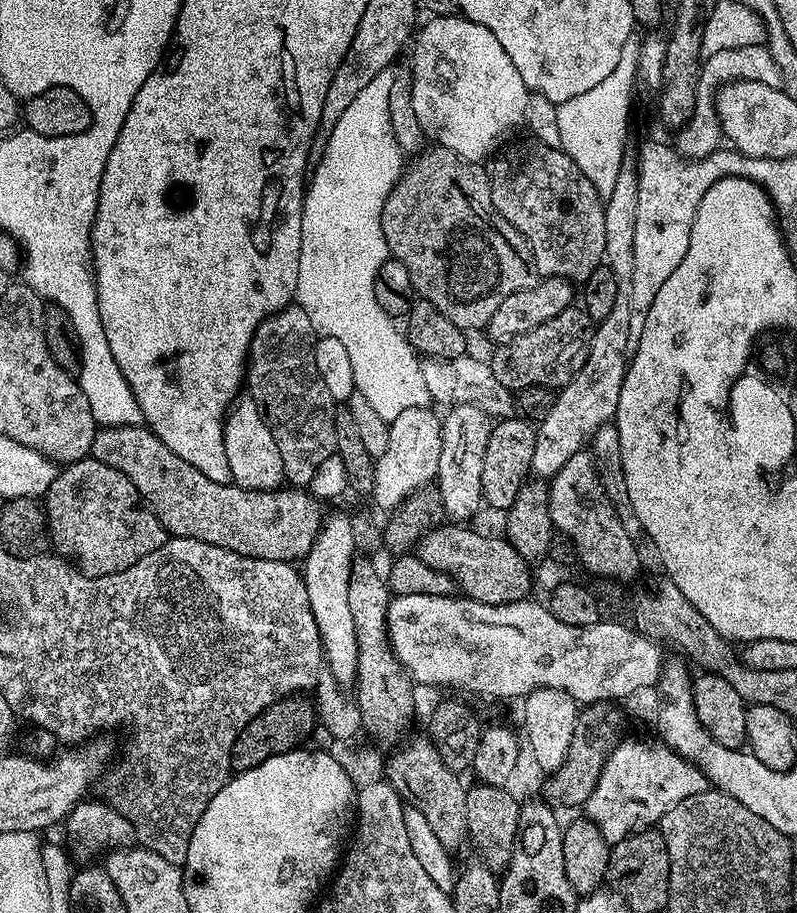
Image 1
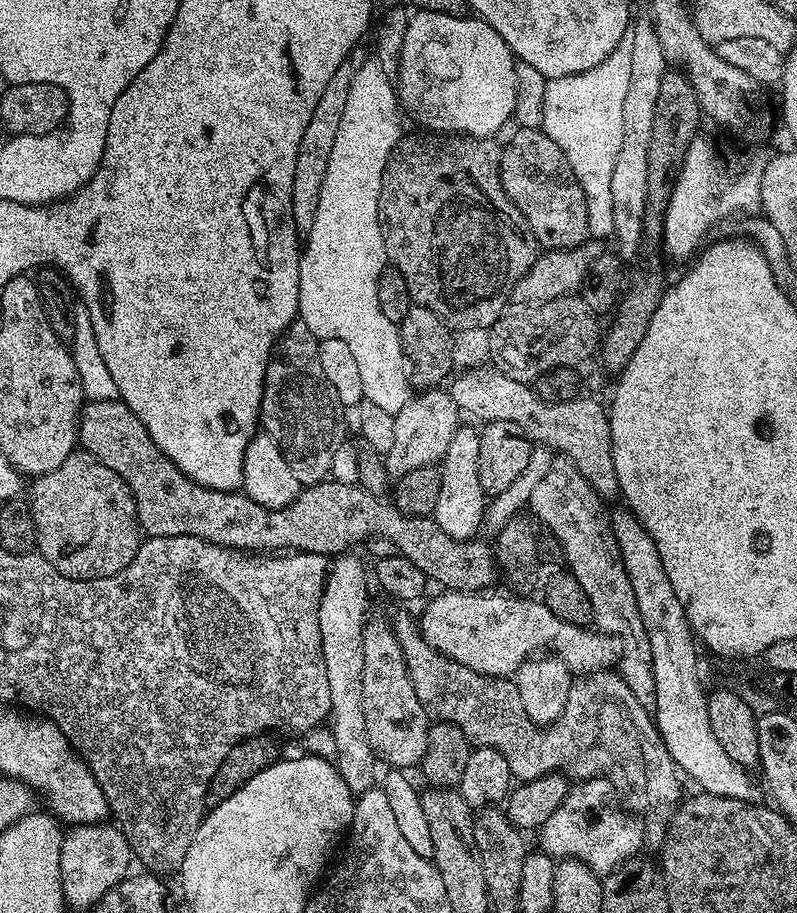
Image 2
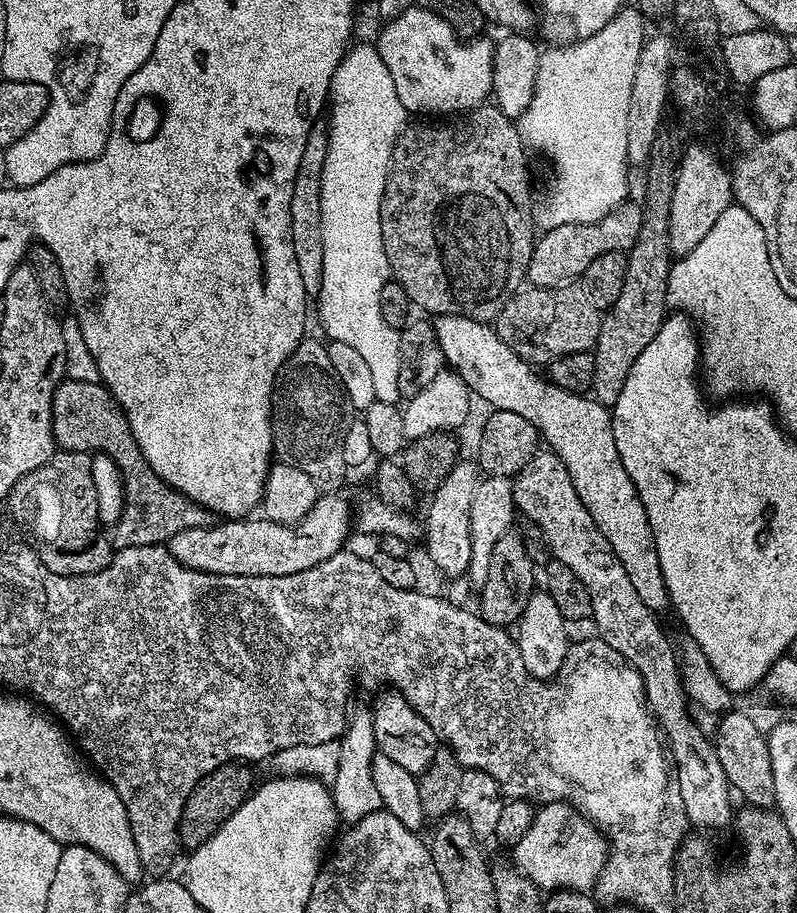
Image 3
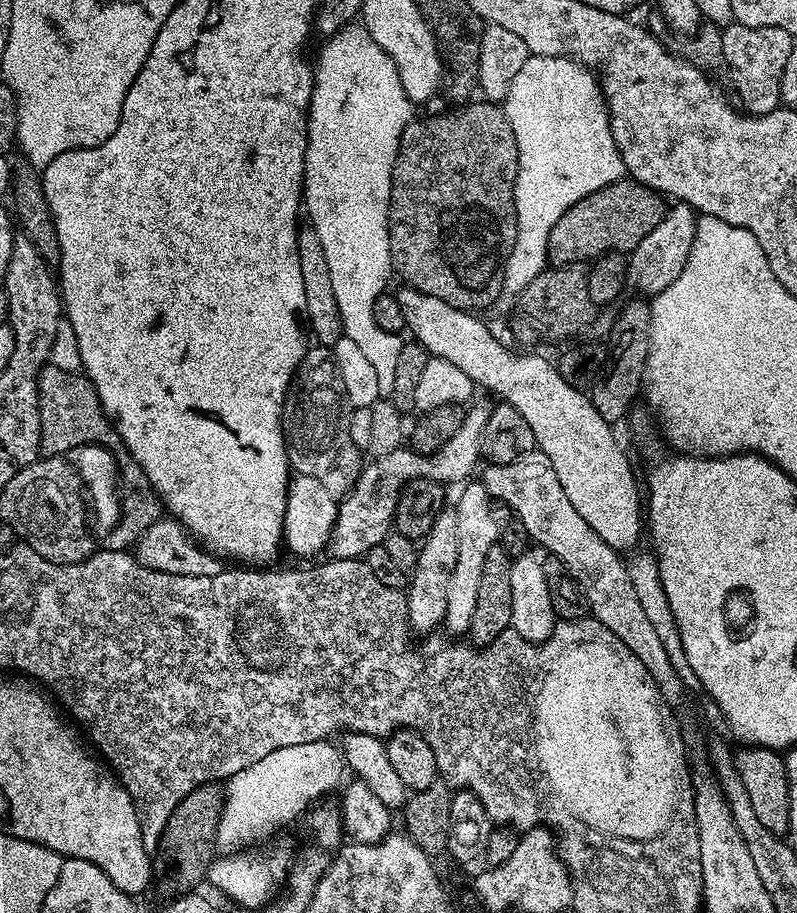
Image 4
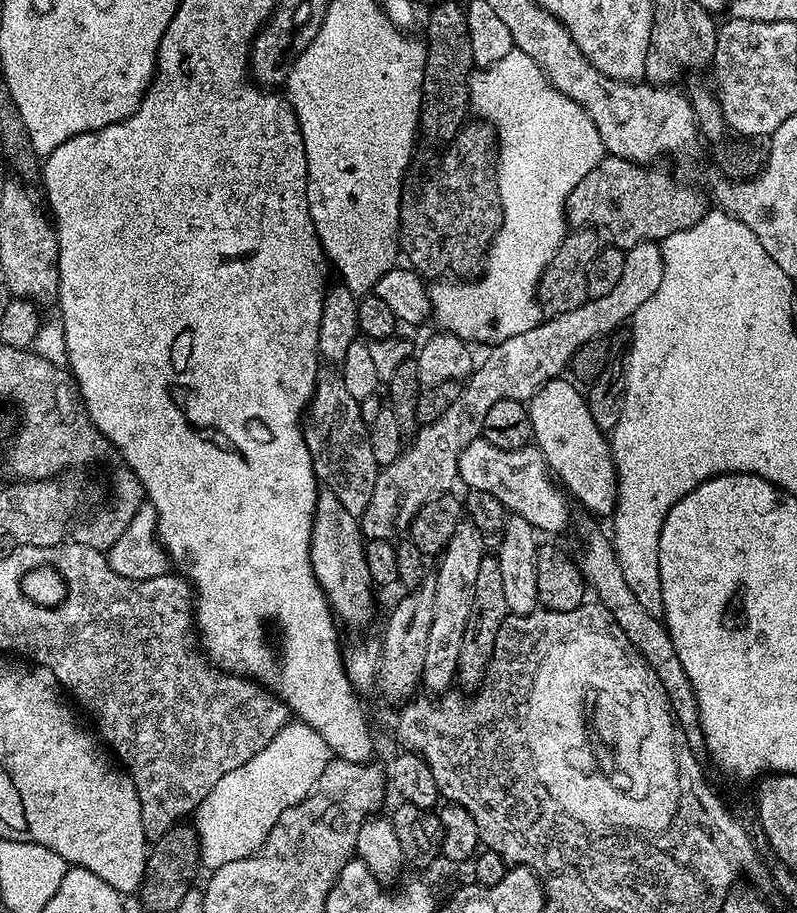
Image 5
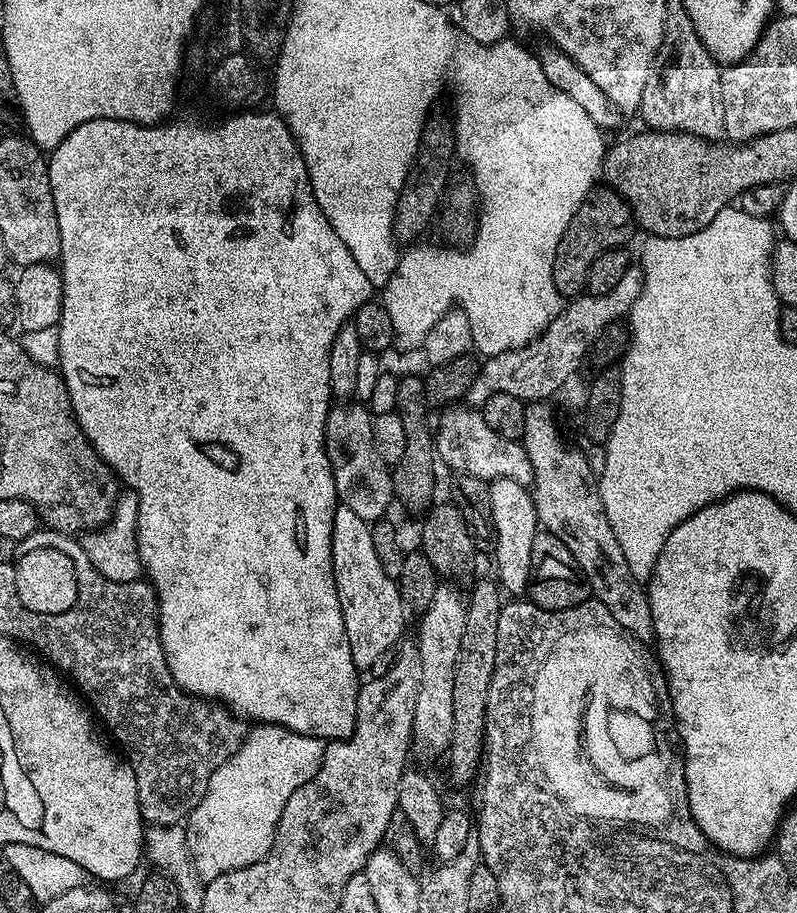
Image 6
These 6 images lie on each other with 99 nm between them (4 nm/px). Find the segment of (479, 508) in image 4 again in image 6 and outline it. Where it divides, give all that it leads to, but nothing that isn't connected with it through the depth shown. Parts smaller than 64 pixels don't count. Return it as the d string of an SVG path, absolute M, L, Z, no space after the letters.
M442 582L434 590L434 602L423 609L420 634L414 638L416 652L422 658L422 690L414 706L413 741L428 752L443 753L452 743L454 730L454 662L458 662L458 645L462 643L462 630L466 630L465 593L454 585Z

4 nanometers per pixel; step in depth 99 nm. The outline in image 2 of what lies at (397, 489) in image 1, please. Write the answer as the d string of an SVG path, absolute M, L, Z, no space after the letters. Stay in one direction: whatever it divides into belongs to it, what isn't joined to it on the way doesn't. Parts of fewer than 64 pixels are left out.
M424 390L413 395L408 404L395 413L394 443L384 456L384 465L388 468L389 477L399 478L415 468L439 465L450 446L450 438L454 438L456 433L456 416L458 417L458 409L452 401L451 391Z

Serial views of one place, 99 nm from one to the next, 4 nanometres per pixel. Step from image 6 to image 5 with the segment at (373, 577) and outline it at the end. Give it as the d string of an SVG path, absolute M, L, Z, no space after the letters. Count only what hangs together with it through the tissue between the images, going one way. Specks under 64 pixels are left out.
M327 490L316 497L316 509L312 519L312 541L310 558L316 581L328 594L328 602L341 625L364 628L376 616L376 596L372 593L374 581L370 566L366 562L364 534L357 517L342 506L340 499Z

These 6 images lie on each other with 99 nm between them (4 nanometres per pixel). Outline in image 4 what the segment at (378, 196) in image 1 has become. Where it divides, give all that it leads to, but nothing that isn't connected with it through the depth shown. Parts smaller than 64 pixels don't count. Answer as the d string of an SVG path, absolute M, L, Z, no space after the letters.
M353 22L339 32L327 37L328 45L314 60L314 79L312 81L312 97L308 103L308 145L304 159L304 191L302 204L309 216L310 226L318 234L322 242L322 250L326 250L326 266L330 266L330 283L334 286L334 300L338 302L338 314L342 318L344 335L357 344L367 360L374 366L378 378L378 390L381 397L391 397L394 390L394 369L398 362L398 354L402 354L405 341L395 332L382 330L378 322L374 322L374 302L380 296L376 290L360 288L364 280L360 280L360 258L358 252L352 252L352 186L362 186L364 174L378 178L376 182L392 189L396 186L393 176L394 162L400 149L402 130L414 119L414 105L406 98L406 90L402 90L402 78L398 78L398 66L374 42L368 29Z

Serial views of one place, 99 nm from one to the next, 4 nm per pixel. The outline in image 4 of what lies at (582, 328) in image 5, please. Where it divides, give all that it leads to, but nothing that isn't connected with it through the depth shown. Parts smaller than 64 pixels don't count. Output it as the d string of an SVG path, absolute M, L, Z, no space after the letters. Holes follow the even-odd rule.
M679 202L673 203L664 213L664 220L638 242L638 246L628 256L628 284L636 287L645 297L657 296L686 266L690 258L690 250L694 244L694 234L696 233L696 221L698 213L695 208L688 204ZM471 405L464 415L458 432L451 436L436 452L416 452L410 446L401 446L385 456L378 456L361 467L358 482L339 501L336 509L336 525L332 531L330 552L337 560L354 560L367 557L374 546L384 543L396 523L396 507L400 491L412 480L435 480L441 486L459 485L467 481L476 462L481 459L482 430L490 410L486 406Z

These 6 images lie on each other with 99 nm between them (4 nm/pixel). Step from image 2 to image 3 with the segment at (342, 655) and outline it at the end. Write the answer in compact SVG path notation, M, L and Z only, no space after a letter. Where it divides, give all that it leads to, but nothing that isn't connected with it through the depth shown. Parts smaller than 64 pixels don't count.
M366 707L347 717L344 734L338 741L338 772L334 774L330 791L336 807L336 815L341 821L355 822L366 818L366 814L374 814L383 809L382 797L378 794L378 786L374 786L372 758L377 755L372 713Z

